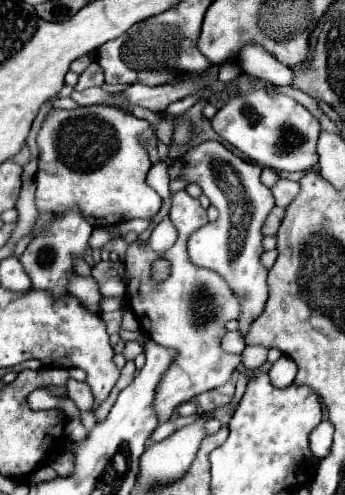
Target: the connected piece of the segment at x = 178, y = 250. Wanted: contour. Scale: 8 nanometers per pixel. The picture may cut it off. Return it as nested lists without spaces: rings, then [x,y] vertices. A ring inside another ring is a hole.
[[[180,190],[172,196],[170,220],[178,230],[178,240],[168,252],[154,252],[148,248],[146,242],[134,242],[128,252],[124,266],[130,272],[130,282],[126,286],[126,294],[130,298],[132,312],[140,322],[140,330],[148,332],[148,336],[162,346],[170,346],[178,350],[176,360],[172,362],[170,370],[164,374],[158,390],[156,390],[156,414],[160,422],[166,422],[174,408],[194,396],[214,390],[226,384],[232,372],[242,362],[240,354],[228,354],[222,350],[222,336],[226,334],[226,322],[240,316],[240,298],[234,296],[228,282],[206,268],[198,268],[190,262],[186,252],[186,242],[192,232],[208,224],[206,210],[200,206],[198,198],[192,198],[186,190]],[[154,260],[170,260],[170,276],[162,282],[154,282],[152,278],[152,264]]]

